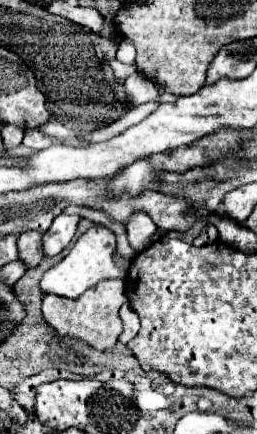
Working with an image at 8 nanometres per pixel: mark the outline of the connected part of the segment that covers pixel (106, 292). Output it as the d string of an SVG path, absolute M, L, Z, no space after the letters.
M107 280L97 284L95 288L81 294L77 300L61 298L55 294L45 294L43 298L43 316L57 330L57 334L65 334L71 338L85 340L89 346L97 350L109 350L117 344L117 338L123 332L123 324L119 318L119 308L127 300L123 280Z

